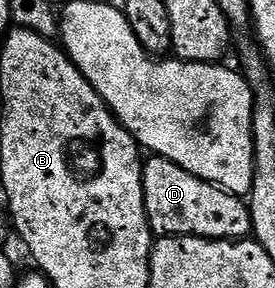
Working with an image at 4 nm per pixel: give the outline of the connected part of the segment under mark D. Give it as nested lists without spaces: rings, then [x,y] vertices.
[[[149,156],[143,166],[144,206],[153,234],[209,239],[244,239],[251,234],[252,216],[241,198],[190,175],[164,157]]]

